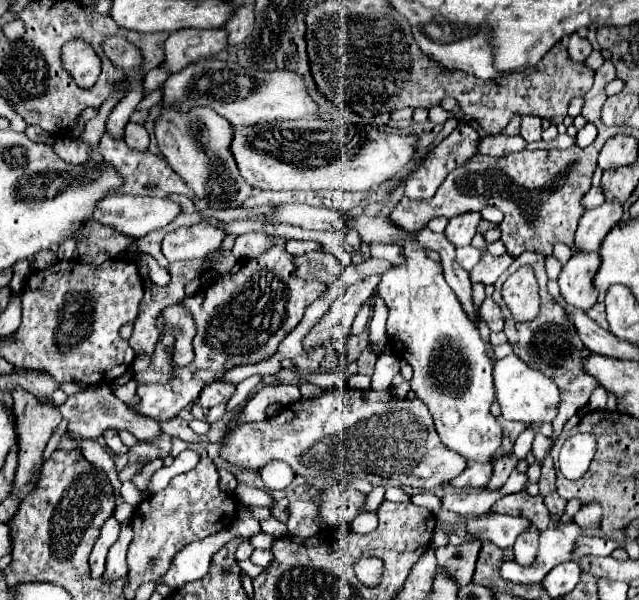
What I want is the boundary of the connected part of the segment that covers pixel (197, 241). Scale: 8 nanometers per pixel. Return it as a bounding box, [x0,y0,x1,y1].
[162,222,226,262]

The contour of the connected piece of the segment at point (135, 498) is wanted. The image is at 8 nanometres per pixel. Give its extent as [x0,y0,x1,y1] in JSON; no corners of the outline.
[120,481,143,507]

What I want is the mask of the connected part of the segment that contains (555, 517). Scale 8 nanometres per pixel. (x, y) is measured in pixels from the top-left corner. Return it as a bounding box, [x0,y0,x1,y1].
[544,492,567,523]

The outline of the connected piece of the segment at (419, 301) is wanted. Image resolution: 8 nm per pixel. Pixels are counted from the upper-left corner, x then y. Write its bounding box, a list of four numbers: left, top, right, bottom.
[378,240,502,464]

